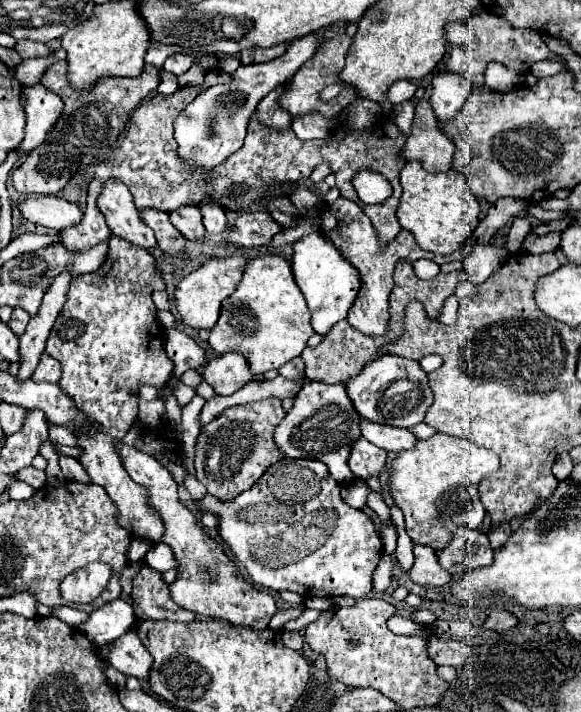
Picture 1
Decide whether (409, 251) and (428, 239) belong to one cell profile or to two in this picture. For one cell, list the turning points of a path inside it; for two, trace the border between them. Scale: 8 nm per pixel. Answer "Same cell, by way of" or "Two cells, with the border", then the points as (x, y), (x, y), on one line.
Two cells, with the border (402, 229), (408, 230), (413, 234), (419, 248), (436, 255), (448, 256), (462, 245), (467, 244)

